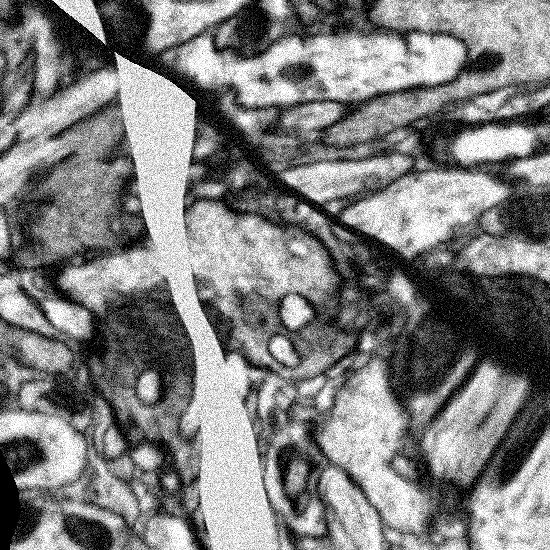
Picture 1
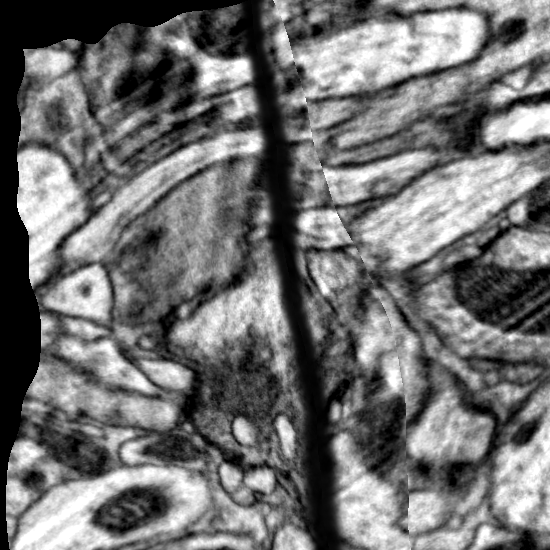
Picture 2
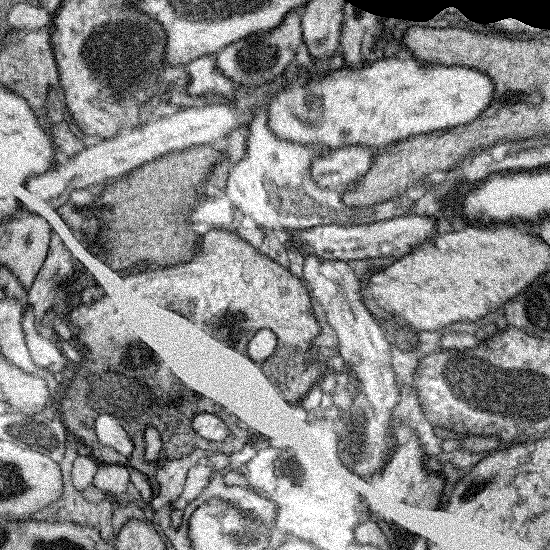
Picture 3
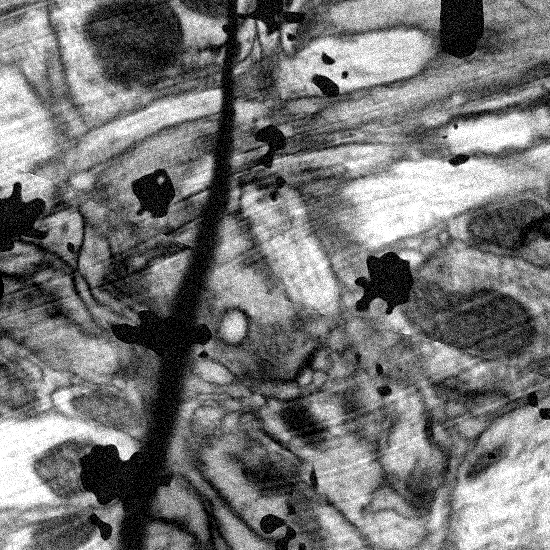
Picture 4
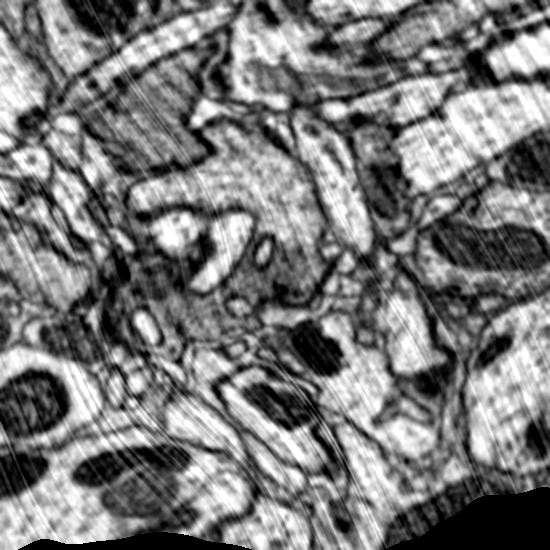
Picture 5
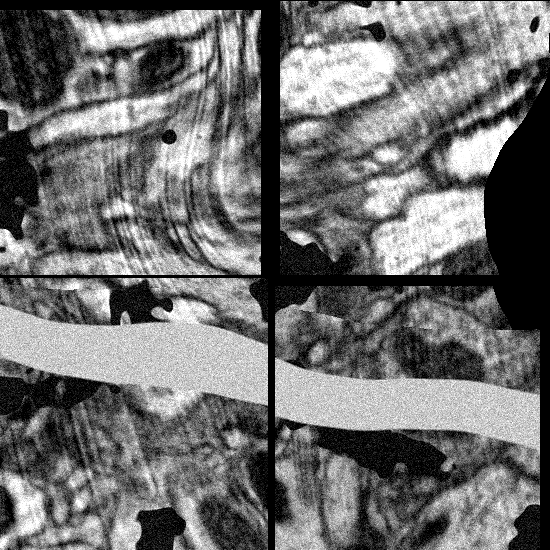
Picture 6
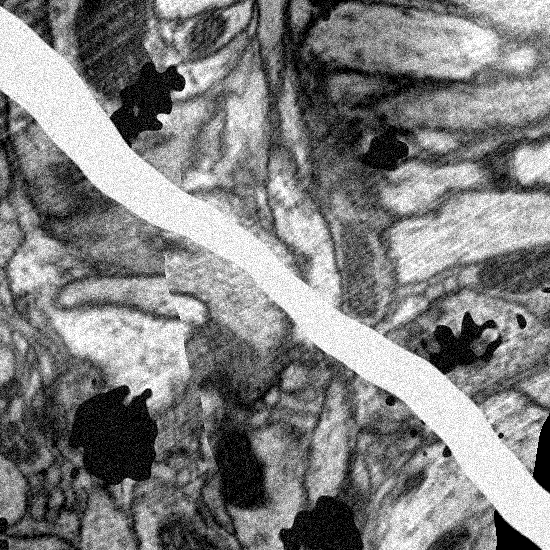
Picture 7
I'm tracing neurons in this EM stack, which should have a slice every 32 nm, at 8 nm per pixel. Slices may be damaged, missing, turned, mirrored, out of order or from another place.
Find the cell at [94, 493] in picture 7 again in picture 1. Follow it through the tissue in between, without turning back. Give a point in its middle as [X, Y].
[176, 544]

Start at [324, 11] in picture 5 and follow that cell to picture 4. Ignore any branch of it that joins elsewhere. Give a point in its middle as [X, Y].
[327, 69]

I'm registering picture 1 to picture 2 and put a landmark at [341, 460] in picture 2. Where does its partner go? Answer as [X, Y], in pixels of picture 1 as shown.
[370, 387]

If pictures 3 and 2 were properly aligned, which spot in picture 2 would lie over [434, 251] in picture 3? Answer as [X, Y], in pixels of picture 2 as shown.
[443, 178]

